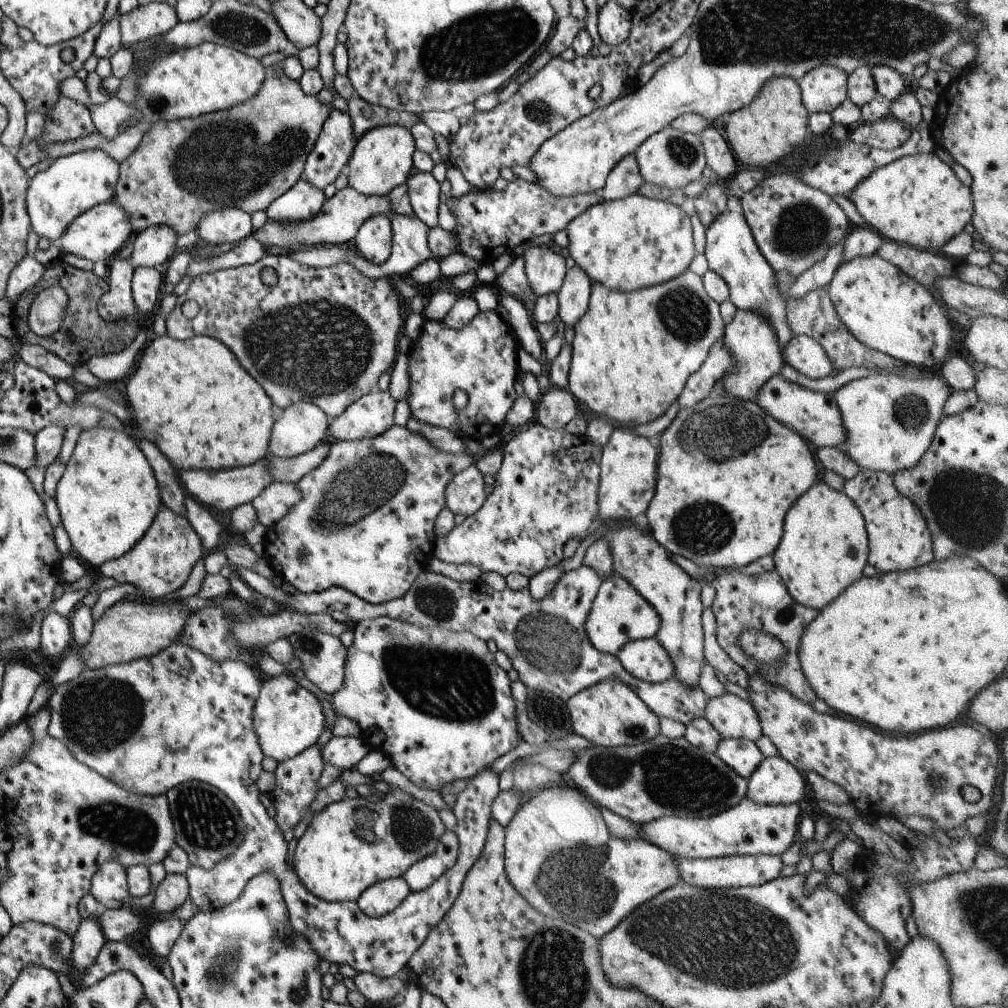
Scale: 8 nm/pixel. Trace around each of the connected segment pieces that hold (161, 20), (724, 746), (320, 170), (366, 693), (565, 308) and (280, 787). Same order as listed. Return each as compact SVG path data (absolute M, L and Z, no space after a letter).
M165 1L137 5L131 11L117 17L123 48L157 34L163 35L178 21L174 8Z
M744 738L723 739L718 742L715 754L734 770L739 776L747 780L748 776L757 768L763 758L754 741Z
M330 106L328 115L323 121L316 141L313 143L313 148L305 159L304 169L300 179L309 181L313 186L323 191L327 184L331 184L337 178L339 172L344 172L348 158L354 147L353 133L351 119L348 113L340 112L333 106Z
M375 617L363 619L353 624L353 640L346 648L344 660L343 686L331 695L332 710L335 715L344 716L356 722L360 728L361 740L369 750L380 751L389 760L391 766L397 769L413 786L418 789L429 789L438 792L445 784L453 784L455 780L465 780L479 772L483 767L492 764L495 758L499 758L505 752L515 746L515 740L520 738L514 721L514 712L518 707L510 693L510 681L507 673L503 671L493 659L493 653L485 646L485 641L475 638L470 632L453 632L441 627L420 627L411 623L392 619L389 617Z
M573 265L566 270L559 290L558 314L564 326L573 326L577 319L585 312L590 293L590 278L580 266Z
M316 742L310 744L303 752L296 754L293 758L277 763L274 770L276 785L269 797L276 809L274 821L282 832L305 818L309 804L311 804L317 792L317 779L321 774L322 763L320 748Z

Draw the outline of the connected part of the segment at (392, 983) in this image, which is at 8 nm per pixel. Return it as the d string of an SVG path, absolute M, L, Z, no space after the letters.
M355 973L352 978L358 990L370 1004L380 1006L395 994L403 994L404 982L397 976L378 977L371 973Z

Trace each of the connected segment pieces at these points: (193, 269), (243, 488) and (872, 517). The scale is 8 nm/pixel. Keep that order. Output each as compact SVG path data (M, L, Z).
M251 234L237 241L233 248L216 257L207 257L203 260L190 259L187 274L177 284L173 292L178 296L187 288L188 282L195 275L212 273L221 269L232 269L241 265L250 265L265 256L265 247L259 244Z
M268 452L258 461L244 467L220 471L193 469L177 472L177 477L185 494L193 497L198 503L209 506L209 508L217 508L219 512L229 512L243 503L250 503L264 488L273 483L268 469L271 457L272 455Z
M861 469L852 479L845 480L842 491L856 504L864 518L868 536L866 561L879 573L914 569L934 560L932 540L925 519L921 511L895 488L891 474L885 471Z

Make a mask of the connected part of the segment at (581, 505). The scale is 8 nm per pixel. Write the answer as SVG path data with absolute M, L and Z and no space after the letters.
M537 420L529 424L527 430L521 430L510 438L509 441L502 446L502 461L499 470L494 474L492 483L493 490L485 497L483 504L472 515L466 516L461 524L454 526L445 537L438 537L436 545L433 549L433 554L436 559L446 563L453 564L474 564L482 570L482 572L493 571L500 574L502 577L507 576L509 573L519 573L530 579L543 569L559 565L561 560L561 551L563 545L569 538L579 538L580 541L587 536L591 536L593 532L597 532L606 522L598 515L597 497L598 497L598 482L599 482L599 461L602 453L602 446L596 445L585 434L569 433L565 428L548 429L541 426Z

